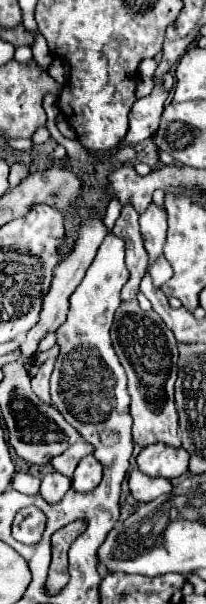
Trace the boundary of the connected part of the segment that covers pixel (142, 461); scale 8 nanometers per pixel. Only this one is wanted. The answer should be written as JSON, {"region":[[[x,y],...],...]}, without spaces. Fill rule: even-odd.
{"region":[[[151,444],[139,452],[137,466],[147,476],[179,478],[189,470],[189,452],[167,444]]]}

